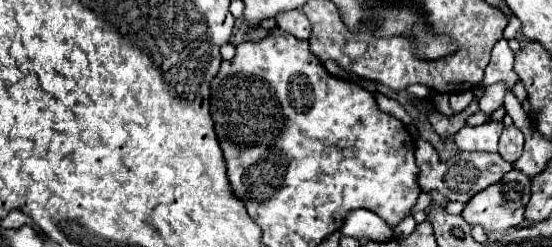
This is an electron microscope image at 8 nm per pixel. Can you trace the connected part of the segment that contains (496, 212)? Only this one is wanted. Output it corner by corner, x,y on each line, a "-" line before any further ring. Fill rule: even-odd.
512,169
498,183
474,195
466,203
462,217
470,225
484,227
484,231
508,231
508,229
518,227
524,221
524,207
528,201
530,201
530,177
518,169

